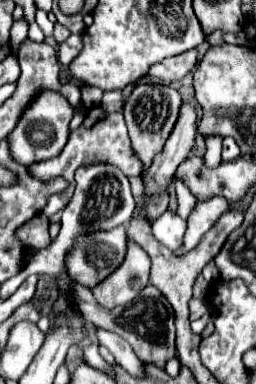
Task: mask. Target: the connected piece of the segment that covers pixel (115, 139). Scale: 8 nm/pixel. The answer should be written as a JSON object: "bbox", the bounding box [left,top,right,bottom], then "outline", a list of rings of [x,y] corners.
{"bbox":[30,105,144,185],"outline":[[[100,105],[98,107],[92,107],[88,109],[86,113],[86,119],[84,123],[74,129],[70,133],[70,139],[64,147],[64,151],[50,159],[50,161],[42,161],[42,163],[34,163],[30,165],[30,173],[34,177],[40,177],[40,179],[52,179],[52,177],[66,177],[72,185],[74,185],[74,171],[82,165],[82,163],[90,163],[90,161],[102,161],[102,159],[108,159],[112,161],[114,165],[118,165],[128,177],[140,177],[142,171],[144,171],[144,165],[140,163],[138,155],[134,153],[132,145],[130,145],[130,139],[128,139],[128,131],[126,131],[126,123],[124,123],[124,117],[120,111],[116,113],[108,113],[104,111]]]}

